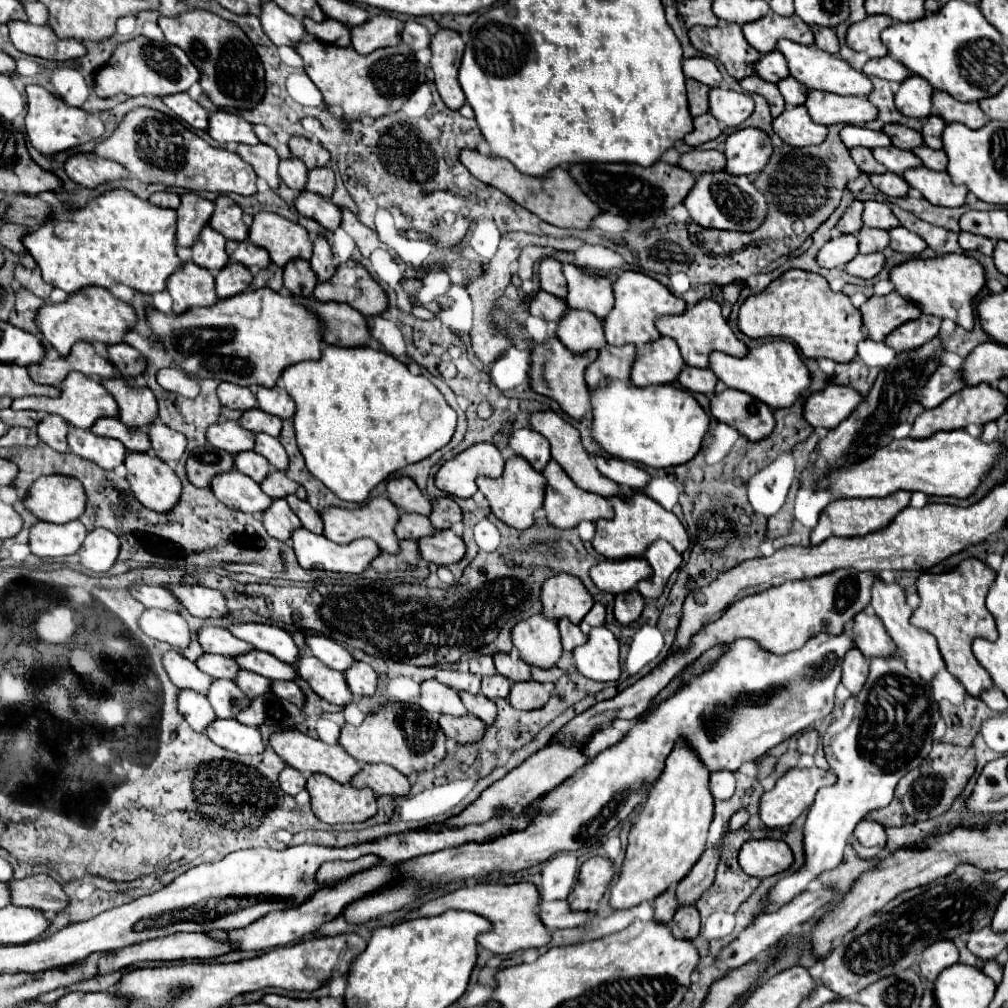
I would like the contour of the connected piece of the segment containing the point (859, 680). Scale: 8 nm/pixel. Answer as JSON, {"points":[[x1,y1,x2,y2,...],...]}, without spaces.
{"points":[[858,647,850,649,842,661,842,683,844,683,844,687,852,695,856,695,862,689,862,683,866,683,866,675,868,675,868,659,862,655,862,651]]}

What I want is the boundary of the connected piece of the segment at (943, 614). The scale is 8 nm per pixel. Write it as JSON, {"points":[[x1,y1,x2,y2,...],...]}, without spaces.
{"points":[[968,557,958,567,946,573,940,575,922,573,916,581,920,605,912,613,910,623,918,629,932,633,938,639,938,649,942,653,948,671,966,687,968,695,972,697,978,697,984,689,992,687,992,679,988,671,972,655,972,639,976,637,996,639,998,635,992,615,984,607,986,593,994,583,994,579,996,579,996,571,992,567,988,567,984,561,976,557]]}

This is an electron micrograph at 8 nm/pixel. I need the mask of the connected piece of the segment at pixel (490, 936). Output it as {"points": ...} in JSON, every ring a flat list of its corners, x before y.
{"points":[[480,883,480,885,456,889,442,897,430,899,426,903,422,903,414,913,402,917,400,921,414,919,414,917,432,917,432,915,440,915,448,909,472,911,492,923,492,929,488,933,478,935,478,945,492,953,498,953,498,955,510,955,510,953,516,953,522,949,536,949,536,947,550,943,550,931,546,931,546,927,542,927,542,923,538,923,538,915,534,915,534,907,538,907,538,903,540,903,540,895,532,883,516,883,516,885]]}

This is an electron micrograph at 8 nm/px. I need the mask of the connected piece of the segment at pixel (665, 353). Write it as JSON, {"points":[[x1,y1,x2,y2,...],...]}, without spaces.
{"points":[[660,337,636,349,630,381,636,387,674,383,682,367,684,359,678,351,678,345,668,337]]}

